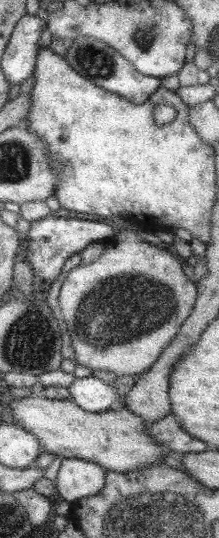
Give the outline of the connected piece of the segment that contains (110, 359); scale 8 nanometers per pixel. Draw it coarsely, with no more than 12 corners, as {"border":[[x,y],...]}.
{"border":[[120,228],[58,293],[74,363],[146,371],[194,305],[170,249]]}

